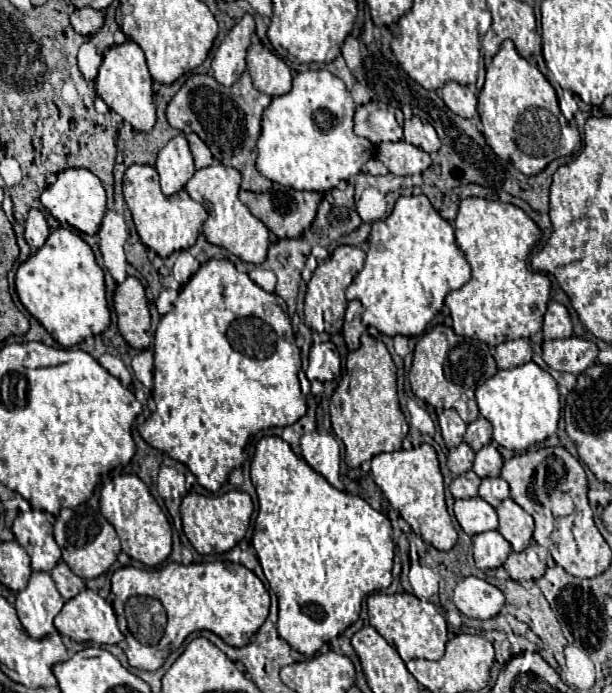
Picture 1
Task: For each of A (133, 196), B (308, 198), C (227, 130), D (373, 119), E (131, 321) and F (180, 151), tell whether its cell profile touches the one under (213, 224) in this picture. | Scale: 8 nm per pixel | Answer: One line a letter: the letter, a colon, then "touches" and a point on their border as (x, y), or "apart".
A: touches (201, 205)
B: touches (254, 215)
C: touches (234, 168)
D: apart
E: apart
F: touches (188, 179)

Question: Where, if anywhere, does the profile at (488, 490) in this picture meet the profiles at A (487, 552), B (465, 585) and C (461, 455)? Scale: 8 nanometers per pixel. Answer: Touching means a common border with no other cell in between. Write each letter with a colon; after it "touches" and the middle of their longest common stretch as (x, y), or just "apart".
A: apart
B: apart
C: apart

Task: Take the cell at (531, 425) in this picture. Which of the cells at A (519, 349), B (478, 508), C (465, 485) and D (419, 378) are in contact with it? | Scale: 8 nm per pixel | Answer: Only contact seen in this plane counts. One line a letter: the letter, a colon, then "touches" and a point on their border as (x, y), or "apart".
A: touches (515, 366)
B: apart
C: apart
D: touches (478, 387)

